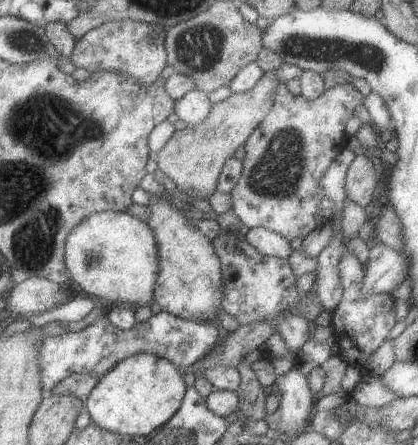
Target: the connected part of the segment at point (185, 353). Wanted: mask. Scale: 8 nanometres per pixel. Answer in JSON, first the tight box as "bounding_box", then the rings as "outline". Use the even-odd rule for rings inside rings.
{"bounding_box":[40,311,225,394],"outline":[[[161,311],[152,315],[144,322],[137,322],[130,330],[113,325],[106,314],[78,332],[67,331],[56,336],[49,334],[44,339],[40,359],[44,391],[50,394],[60,381],[73,374],[91,374],[103,378],[120,361],[138,353],[157,354],[179,368],[189,368],[205,357],[225,338],[224,335],[218,323],[188,320],[169,312]]]}

